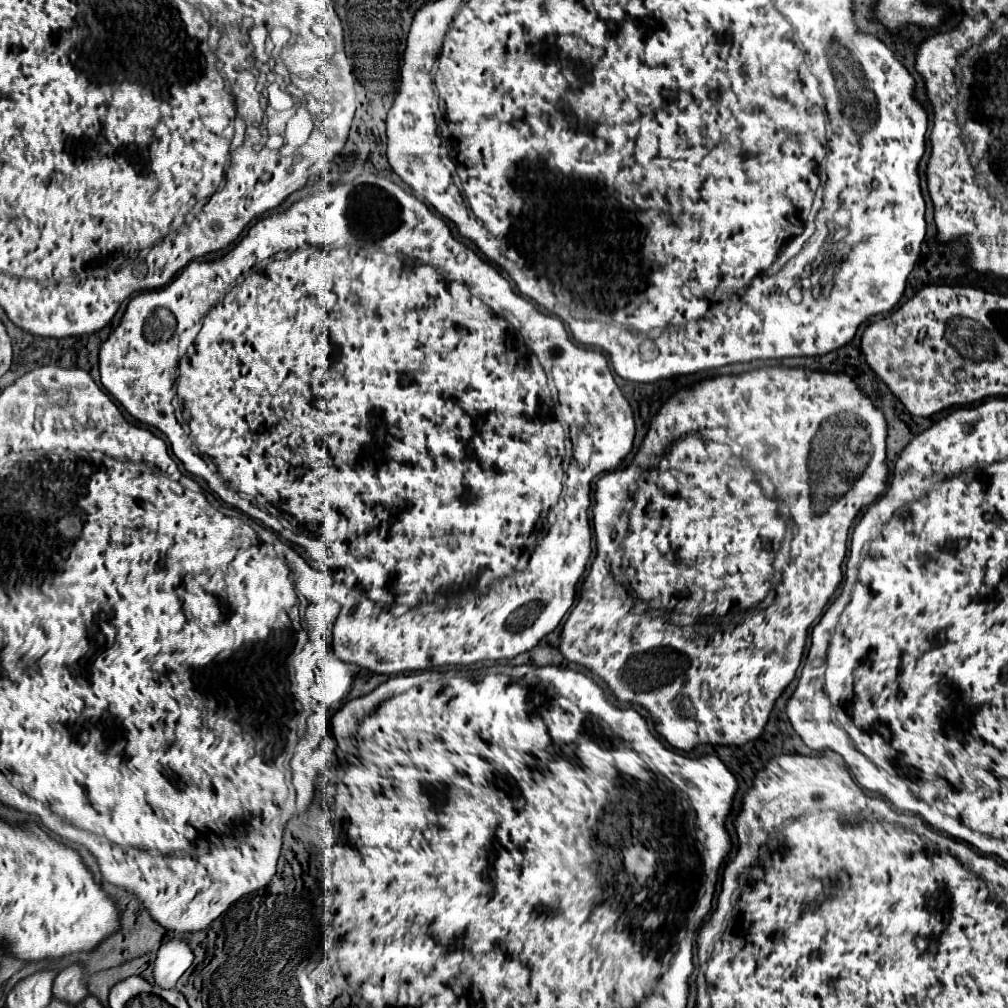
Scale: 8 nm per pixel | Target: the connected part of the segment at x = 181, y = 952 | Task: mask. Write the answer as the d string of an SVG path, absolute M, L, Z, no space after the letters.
M178 939L164 943L158 949L154 969L152 969L154 983L162 989L174 989L176 981L192 965L192 961L194 961L194 955L186 943Z

